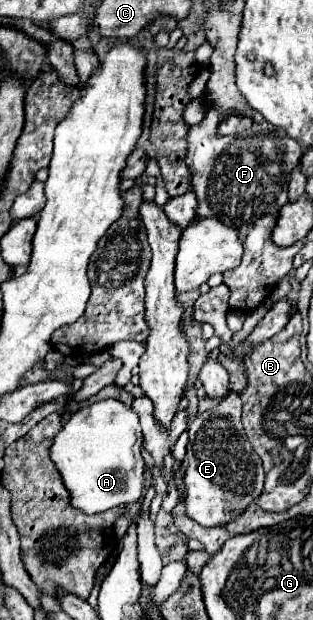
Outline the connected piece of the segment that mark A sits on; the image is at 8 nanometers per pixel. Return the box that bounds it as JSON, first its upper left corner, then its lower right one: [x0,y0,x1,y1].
[51,398,145,514]

